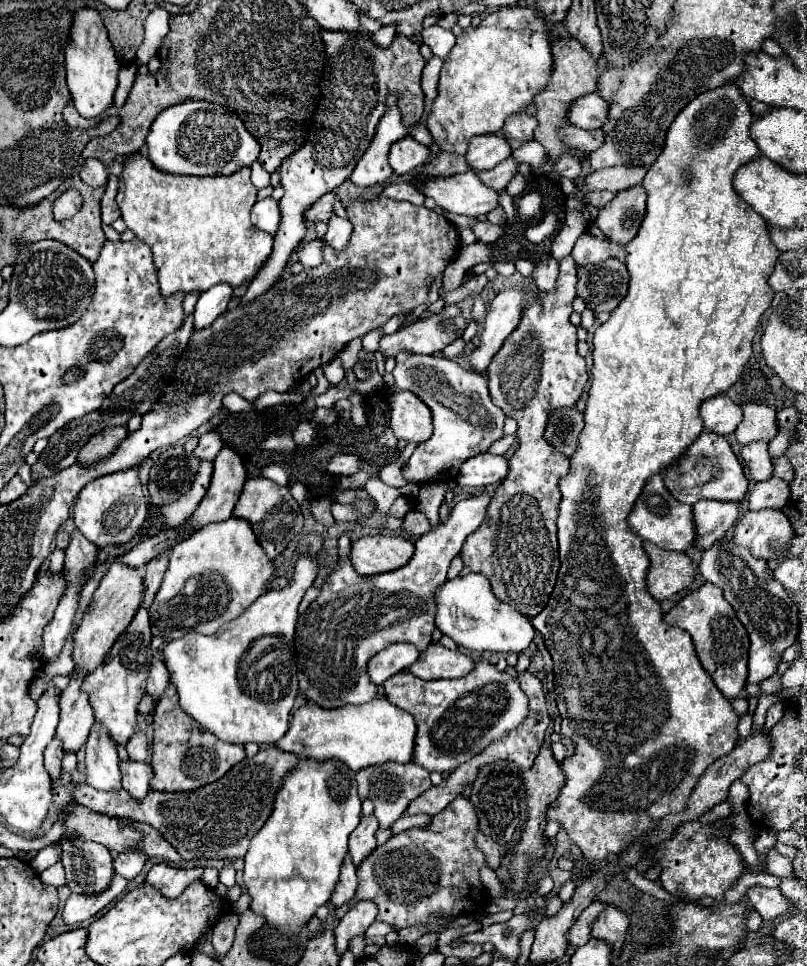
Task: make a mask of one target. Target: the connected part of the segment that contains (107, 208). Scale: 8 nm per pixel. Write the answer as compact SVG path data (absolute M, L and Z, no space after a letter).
M110 176L108 178L106 192L104 192L102 202L100 202L100 206L102 206L102 222L104 224L112 224L116 218L120 218L120 210L118 210L116 202L114 202L116 192L118 192L118 182L120 182L118 176Z

